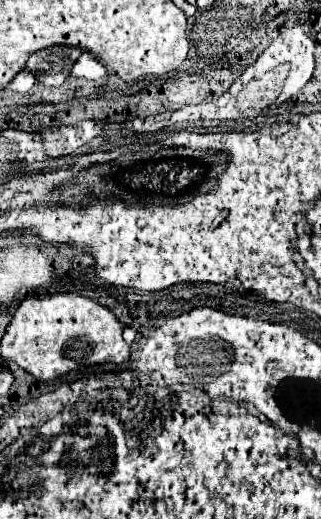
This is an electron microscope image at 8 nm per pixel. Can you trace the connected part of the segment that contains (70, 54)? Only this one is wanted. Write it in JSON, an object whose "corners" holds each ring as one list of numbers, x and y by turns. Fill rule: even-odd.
{"corners":[[48,46,34,52,28,58,26,68,36,76,38,82,54,88,64,82,80,54,82,50,78,50,76,46]]}

